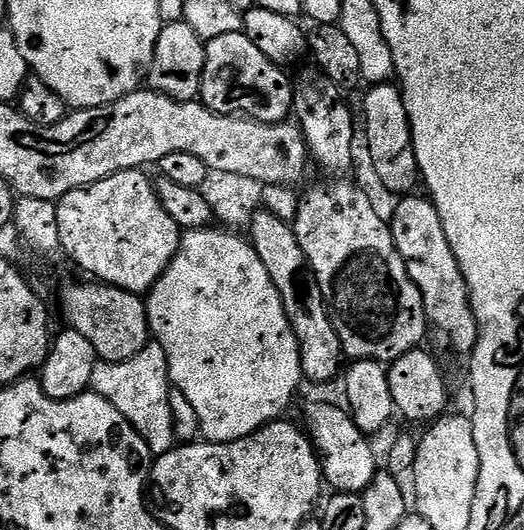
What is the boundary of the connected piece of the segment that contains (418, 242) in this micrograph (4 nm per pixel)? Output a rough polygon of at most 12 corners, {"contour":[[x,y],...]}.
{"contour":[[413,193],[393,240],[432,338],[472,356],[477,322],[443,221]]}

